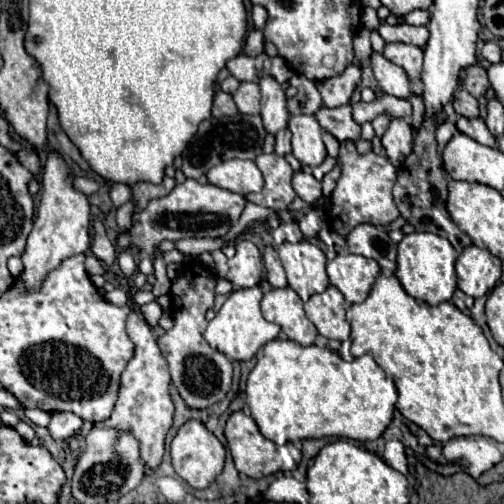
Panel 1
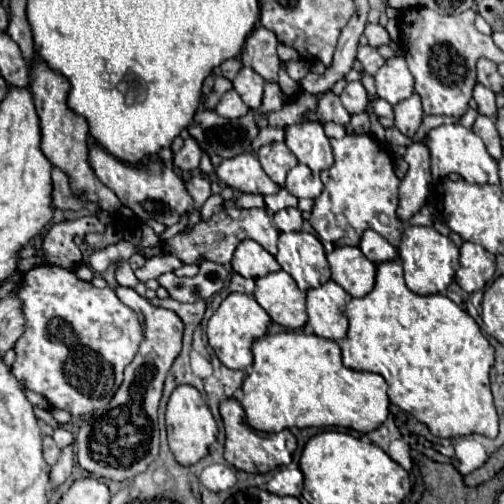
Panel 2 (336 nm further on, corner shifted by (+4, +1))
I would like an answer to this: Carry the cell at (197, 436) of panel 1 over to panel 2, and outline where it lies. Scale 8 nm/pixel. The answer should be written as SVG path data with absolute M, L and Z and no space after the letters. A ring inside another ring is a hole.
M178 385L166 405L166 431L168 431L168 443L170 449L180 465L194 465L198 459L202 459L208 453L210 443L216 439L218 427L210 413L210 407L206 405L200 391L192 385Z

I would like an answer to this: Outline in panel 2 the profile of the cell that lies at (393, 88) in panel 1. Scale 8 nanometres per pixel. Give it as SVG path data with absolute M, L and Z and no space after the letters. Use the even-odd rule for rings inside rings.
M400 55L388 59L380 67L380 71L376 73L374 79L376 79L378 97L388 101L390 105L400 103L414 93L412 73L408 71L408 63L404 63L404 57L400 57Z

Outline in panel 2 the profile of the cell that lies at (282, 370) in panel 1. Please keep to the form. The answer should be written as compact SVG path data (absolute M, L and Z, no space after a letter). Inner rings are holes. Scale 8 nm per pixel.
M282 331L276 335L264 335L252 343L254 365L252 373L244 379L242 407L246 411L246 421L256 431L282 431L292 427L344 427L358 433L370 433L380 427L388 417L388 385L382 375L352 371L342 365L340 347L332 339L318 335L306 335L302 331Z

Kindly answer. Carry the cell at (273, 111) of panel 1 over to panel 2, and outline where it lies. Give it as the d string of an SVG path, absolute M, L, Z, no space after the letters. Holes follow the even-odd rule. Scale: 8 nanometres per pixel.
M258 25L246 39L246 45L242 49L242 65L252 67L266 81L278 81L280 59L276 55L276 47L276 35L272 35L272 31L268 31L266 27Z

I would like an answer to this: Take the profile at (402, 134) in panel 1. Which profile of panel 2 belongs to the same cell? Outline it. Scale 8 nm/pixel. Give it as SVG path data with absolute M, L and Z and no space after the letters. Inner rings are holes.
M414 93L412 97L400 101L400 103L394 107L394 115L396 115L396 117L394 117L396 129L400 129L404 135L412 137L412 135L418 131L418 127L420 127L420 123L422 123L422 117L424 117L422 107L420 107L420 95Z

